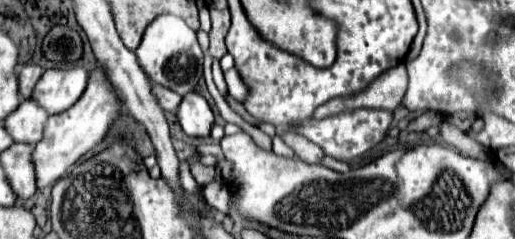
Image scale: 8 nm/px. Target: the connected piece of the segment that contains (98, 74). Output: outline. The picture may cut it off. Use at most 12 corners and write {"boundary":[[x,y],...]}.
{"boundary":[[103,69],[71,109],[47,119],[31,155],[53,185],[121,111]]}

